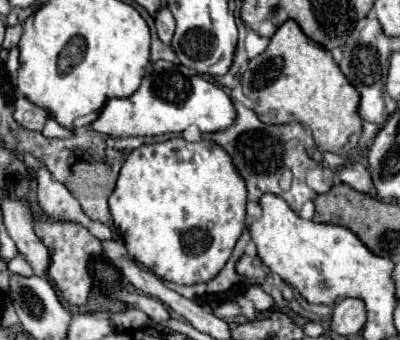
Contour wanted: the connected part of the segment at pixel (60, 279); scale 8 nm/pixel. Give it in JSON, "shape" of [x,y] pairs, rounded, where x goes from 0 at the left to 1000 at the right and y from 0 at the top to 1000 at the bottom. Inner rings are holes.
{"shape":[[[85,650],[85,674],[105,715],[125,732],[125,821],[140,832],[145,856],[180,897],[210,897],[230,844],[230,821],[220,809],[220,762],[255,738],[250,709],[200,656],[150,656],[150,650]]]}

